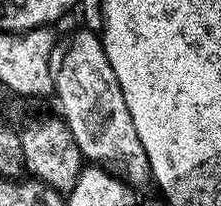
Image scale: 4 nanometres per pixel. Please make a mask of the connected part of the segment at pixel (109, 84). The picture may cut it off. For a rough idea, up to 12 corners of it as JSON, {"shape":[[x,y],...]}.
{"shape":[[79,30],[53,98],[84,161],[132,189],[151,169],[102,37]]}

